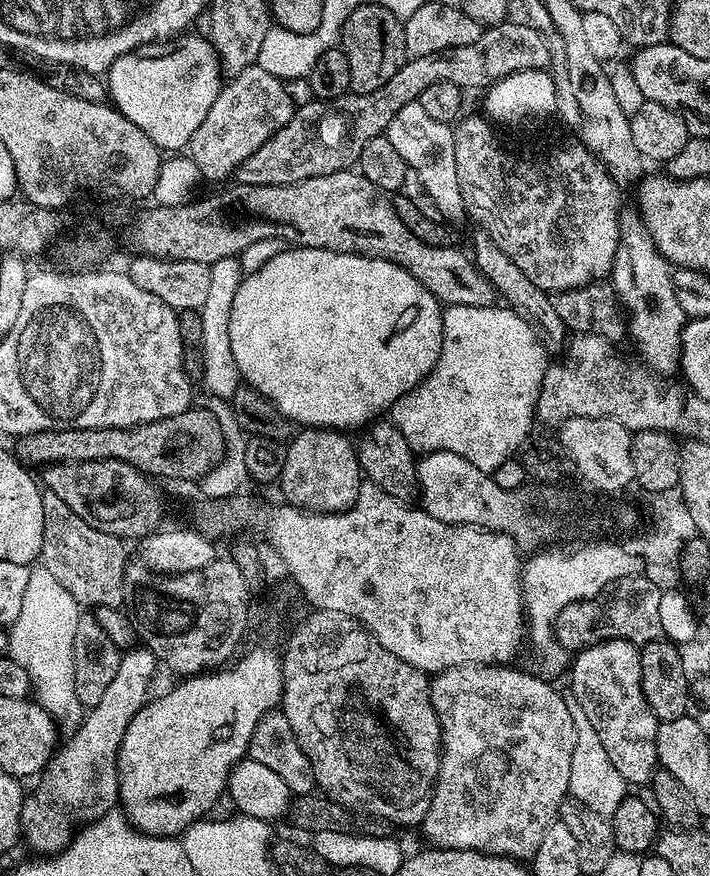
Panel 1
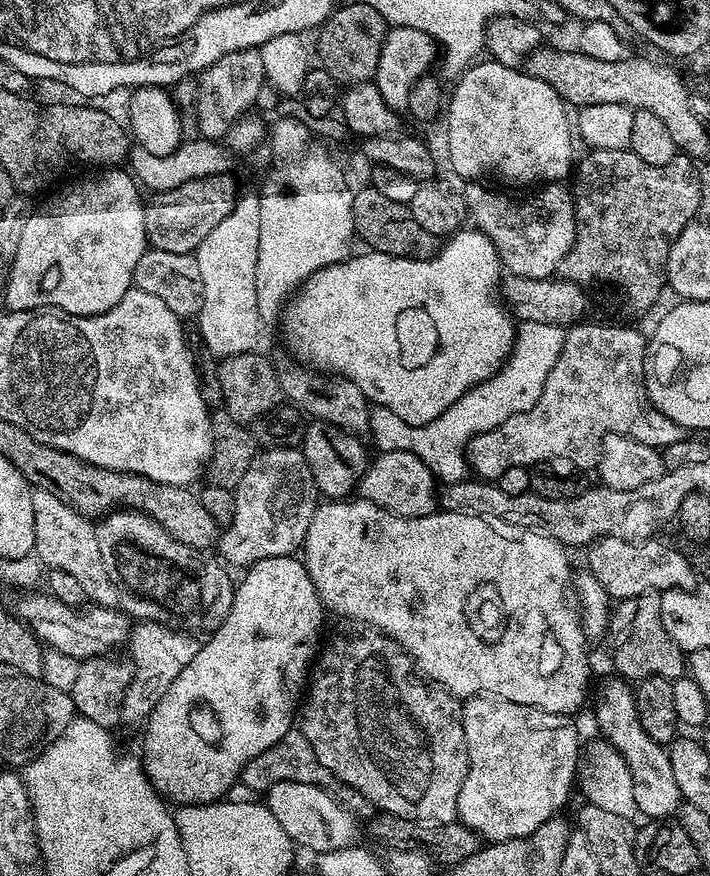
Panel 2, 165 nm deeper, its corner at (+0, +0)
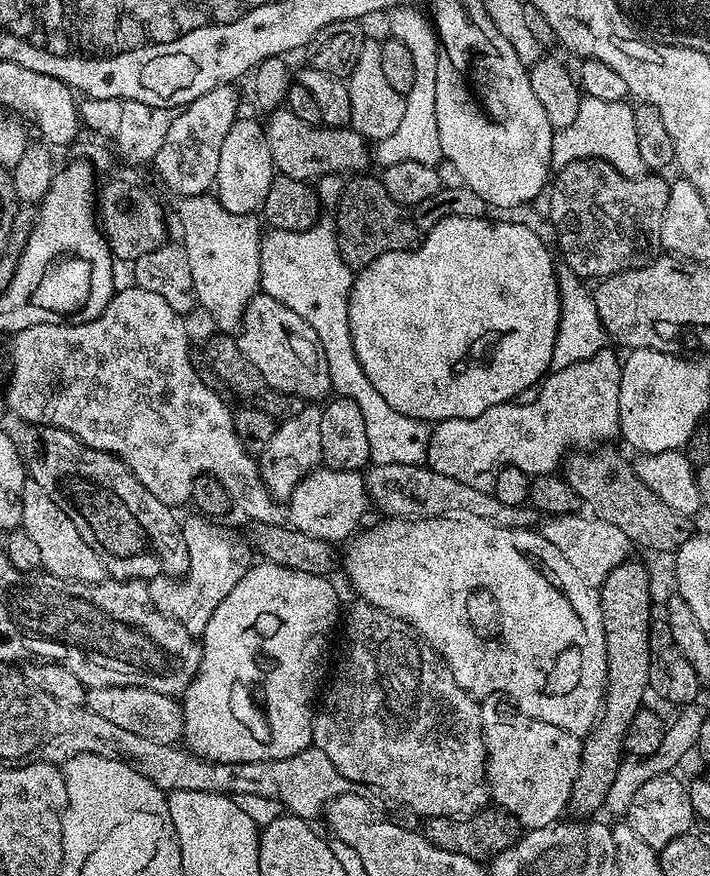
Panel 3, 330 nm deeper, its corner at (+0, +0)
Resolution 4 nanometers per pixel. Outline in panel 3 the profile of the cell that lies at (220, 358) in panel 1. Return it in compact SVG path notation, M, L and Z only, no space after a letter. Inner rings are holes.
M212 194L186 196L179 203L176 212L180 215L180 228L184 231L182 243L190 258L199 307L204 307L212 315L221 333L235 333L246 306L260 292L262 227L255 220L255 215L230 213Z

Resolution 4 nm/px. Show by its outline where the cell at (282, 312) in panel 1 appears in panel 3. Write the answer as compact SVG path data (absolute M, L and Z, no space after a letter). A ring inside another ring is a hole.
M446 218L438 222L438 226L427 229L426 235L411 252L382 254L382 258L374 258L374 262L355 273L348 295L348 317L350 334L354 338L354 354L358 354L358 362L366 378L370 378L370 386L374 386L374 390L378 390L378 394L386 398L386 402L394 411L401 412L404 416L425 422L478 418L478 414L486 414L490 406L515 401L523 397L520 395L527 388L535 389L552 368L560 317L560 295L554 256L552 260L543 238L534 229L527 228L524 224L495 224L488 219Z

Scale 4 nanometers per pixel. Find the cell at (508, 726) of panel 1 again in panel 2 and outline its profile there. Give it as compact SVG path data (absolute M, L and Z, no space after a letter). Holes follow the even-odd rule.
M487 694L467 697L463 701L460 713L462 714L462 730L466 734L468 773L466 774L466 782L462 782L462 790L458 794L456 815L459 823L466 825L470 830L474 830L477 836L488 842L513 840L514 838L522 838L526 834L534 834L534 830L538 830L538 826L542 826L542 822L546 822L550 817L561 811L560 807L567 802L572 788L574 792L574 781L577 779L578 765L582 759L582 739L580 740L575 726L571 724L573 721L566 716L559 716L553 712L544 712L540 708L522 706L509 700L498 700Z

